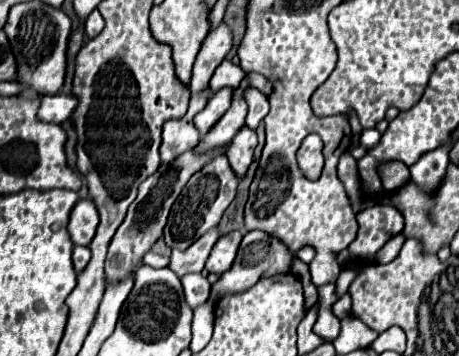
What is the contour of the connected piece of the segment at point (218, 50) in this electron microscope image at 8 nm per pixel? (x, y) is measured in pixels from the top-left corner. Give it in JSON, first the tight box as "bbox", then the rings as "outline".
{"bbox":[190,24,232,92],"outline":[[[220,24],[216,30],[212,30],[206,40],[202,42],[202,48],[196,56],[194,68],[192,68],[192,78],[190,78],[190,90],[192,92],[202,92],[208,90],[210,76],[214,68],[224,60],[228,50],[232,48],[232,34],[226,24]]]}

